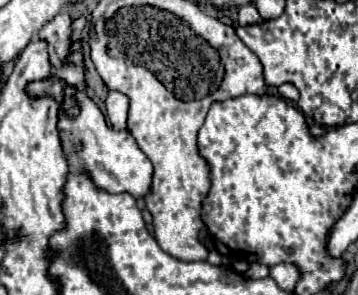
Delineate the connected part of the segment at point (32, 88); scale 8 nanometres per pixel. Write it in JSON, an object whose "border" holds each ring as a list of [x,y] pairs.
{"border":[[[50,77],[48,81],[38,81],[28,85],[28,91],[32,95],[50,95],[54,97],[58,103],[62,103],[62,83],[56,77]]]}

